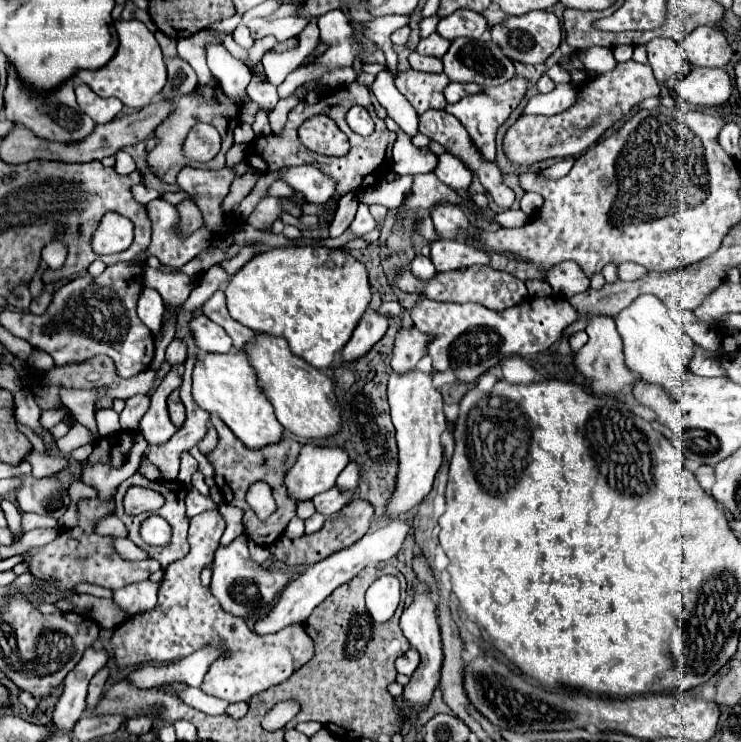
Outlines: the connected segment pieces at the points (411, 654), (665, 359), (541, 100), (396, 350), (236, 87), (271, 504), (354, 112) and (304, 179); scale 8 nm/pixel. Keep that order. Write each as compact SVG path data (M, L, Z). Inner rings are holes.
M413 647L405 655L395 659L395 669L397 673L403 673L403 675L411 675L417 669L417 665L419 665L419 653L415 653Z
M655 295L637 297L615 317L615 321L617 331L623 337L625 365L637 373L641 381L661 385L673 401L679 401L679 393L683 393L683 377L687 377L689 363L695 355L693 339L675 325L667 307Z
M557 85L551 93L547 95L535 95L527 107L525 113L531 115L557 115L567 111L577 103L579 89L575 85Z
M399 329L393 347L391 367L397 373L405 373L415 369L417 361L427 355L427 333L419 333L419 329Z
M223 43L205 45L205 55L207 55L207 67L219 79L221 89L225 91L225 95L243 99L245 89L251 81L251 71L241 61L237 61L223 47Z
M253 483L247 491L247 503L255 511L259 519L267 519L275 511L275 501L271 495L271 487L265 483Z
M351 107L345 115L345 121L359 135L371 135L373 133L373 121L371 121L367 109L363 109L363 107Z
M313 165L291 167L287 171L287 179L295 191L303 191L303 195L309 195L307 199L313 203L325 203L335 189L331 179L327 175L323 177L323 173L319 173L319 169Z

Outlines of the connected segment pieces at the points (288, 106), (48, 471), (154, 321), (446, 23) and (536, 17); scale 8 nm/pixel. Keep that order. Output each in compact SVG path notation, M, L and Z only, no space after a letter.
M291 95L291 97L287 97L287 99L281 99L281 101L275 105L275 109L269 113L269 123L271 123L271 131L273 131L273 133L277 133L277 135L281 133L285 121L287 121L287 113L289 113L295 105L297 105L297 97L295 97L295 95Z
M31 451L25 457L27 463L31 463L33 467L33 477L49 477L49 475L57 475L59 471L63 471L69 463L67 457L59 457L59 455L49 455L49 453L37 453Z
M145 287L141 297L139 297L137 313L139 313L139 319L151 329L153 337L155 337L155 333L159 333L159 325L161 325L161 319L163 319L163 309L165 307L163 307L161 295L155 289Z
M459 9L437 23L437 33L449 41L457 37L481 37L483 31L487 29L487 19L481 13L469 11L469 9Z
M531 11L527 15L519 17L507 17L503 23L495 25L491 29L493 41L507 53L509 59L519 61L519 63L529 63L537 65L543 63L561 43L561 23L555 13L551 11Z

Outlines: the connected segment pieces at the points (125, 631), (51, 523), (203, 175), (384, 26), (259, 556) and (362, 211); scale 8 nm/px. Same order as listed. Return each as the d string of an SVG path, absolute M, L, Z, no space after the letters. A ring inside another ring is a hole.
M205 511L201 515L195 515L191 519L191 527L189 527L189 545L191 551L187 557L171 563L165 571L163 583L161 583L161 591L159 591L159 601L151 611L133 615L131 619L127 619L123 625L119 625L113 633L111 645L115 651L115 661L119 667L127 667L127 665L137 665L137 663L171 663L171 661L179 661L181 657L187 657L195 651L197 643L223 643L227 645L227 655L221 657L217 663L211 665L201 691L207 695L215 695L219 699L225 699L229 703L239 703L239 701L249 701L253 695L279 685L281 681L287 681L301 665L305 665L311 657L313 657L313 643L307 637L307 633L299 627L299 625L289 625L285 629L281 629L279 633L273 635L255 635L249 631L247 623L241 617L235 617L227 611L221 609L219 601L213 597L213 593L201 585L199 575L203 571L203 567L207 567L207 563L213 561L213 553L219 547L219 539L225 531L225 519L219 515L219 511Z
M23 513L23 533L37 527L59 527L59 523L53 517L39 517L31 513Z
M185 167L177 175L177 185L195 197L195 203L203 211L205 229L215 235L225 235L235 225L235 221L229 221L229 225L225 227L223 223L227 221L227 217L221 211L221 201L225 199L227 187L231 187L231 183L233 171L227 167L219 171Z
M377 17L377 19L367 19L361 23L361 33L369 41L373 41L382 51L385 51L387 69L391 71L394 80L397 77L398 56L393 50L391 33L399 27L407 25L409 17Z
M245 537L247 539L247 543L249 543L249 553L251 553L251 559L255 559L259 565L261 563L265 563L267 561L267 557L269 557L269 547L259 547L251 537Z
M359 203L355 221L351 223L351 231L361 237L361 235L365 235L365 233L369 233L369 231L373 231L373 229L377 229L377 221L371 217L369 207L367 207L365 203Z

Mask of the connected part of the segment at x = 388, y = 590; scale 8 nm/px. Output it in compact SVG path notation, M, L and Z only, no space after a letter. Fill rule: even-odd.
M379 579L375 587L371 587L375 589L375 593L367 593L367 609L379 623L387 621L399 605L399 585L383 585L381 581L383 579Z

